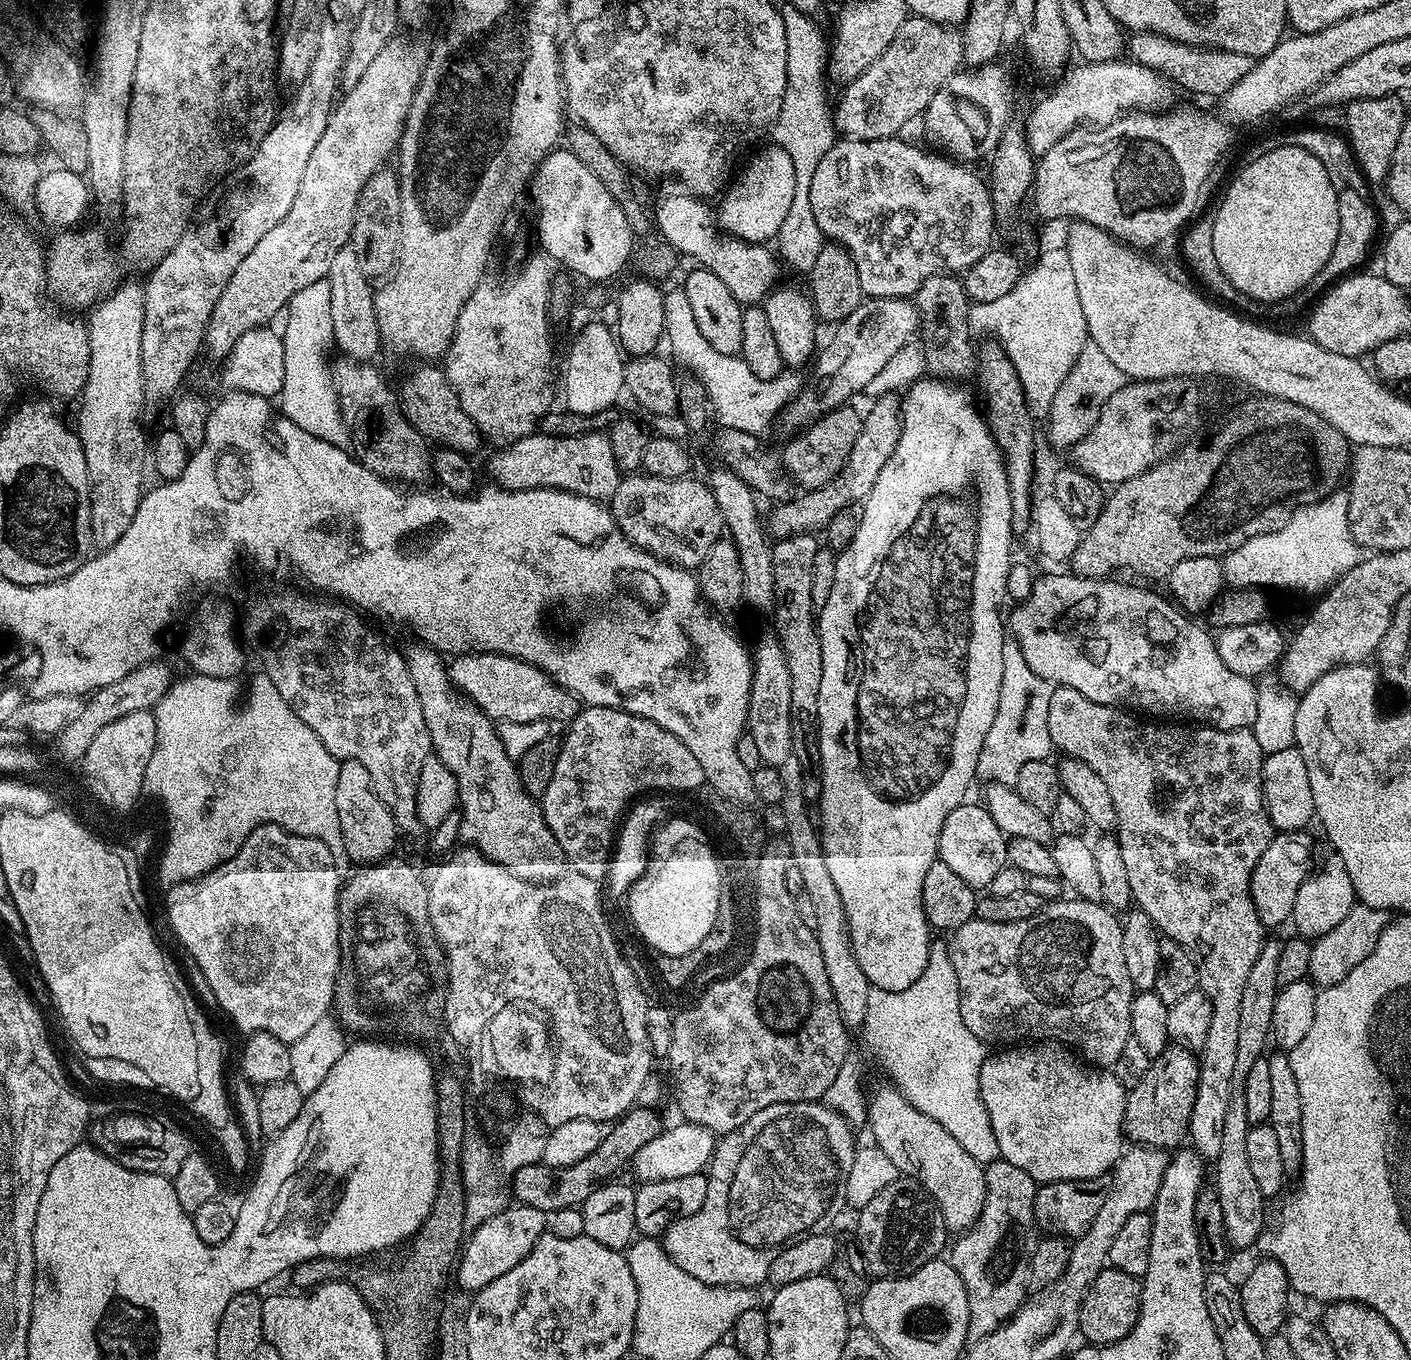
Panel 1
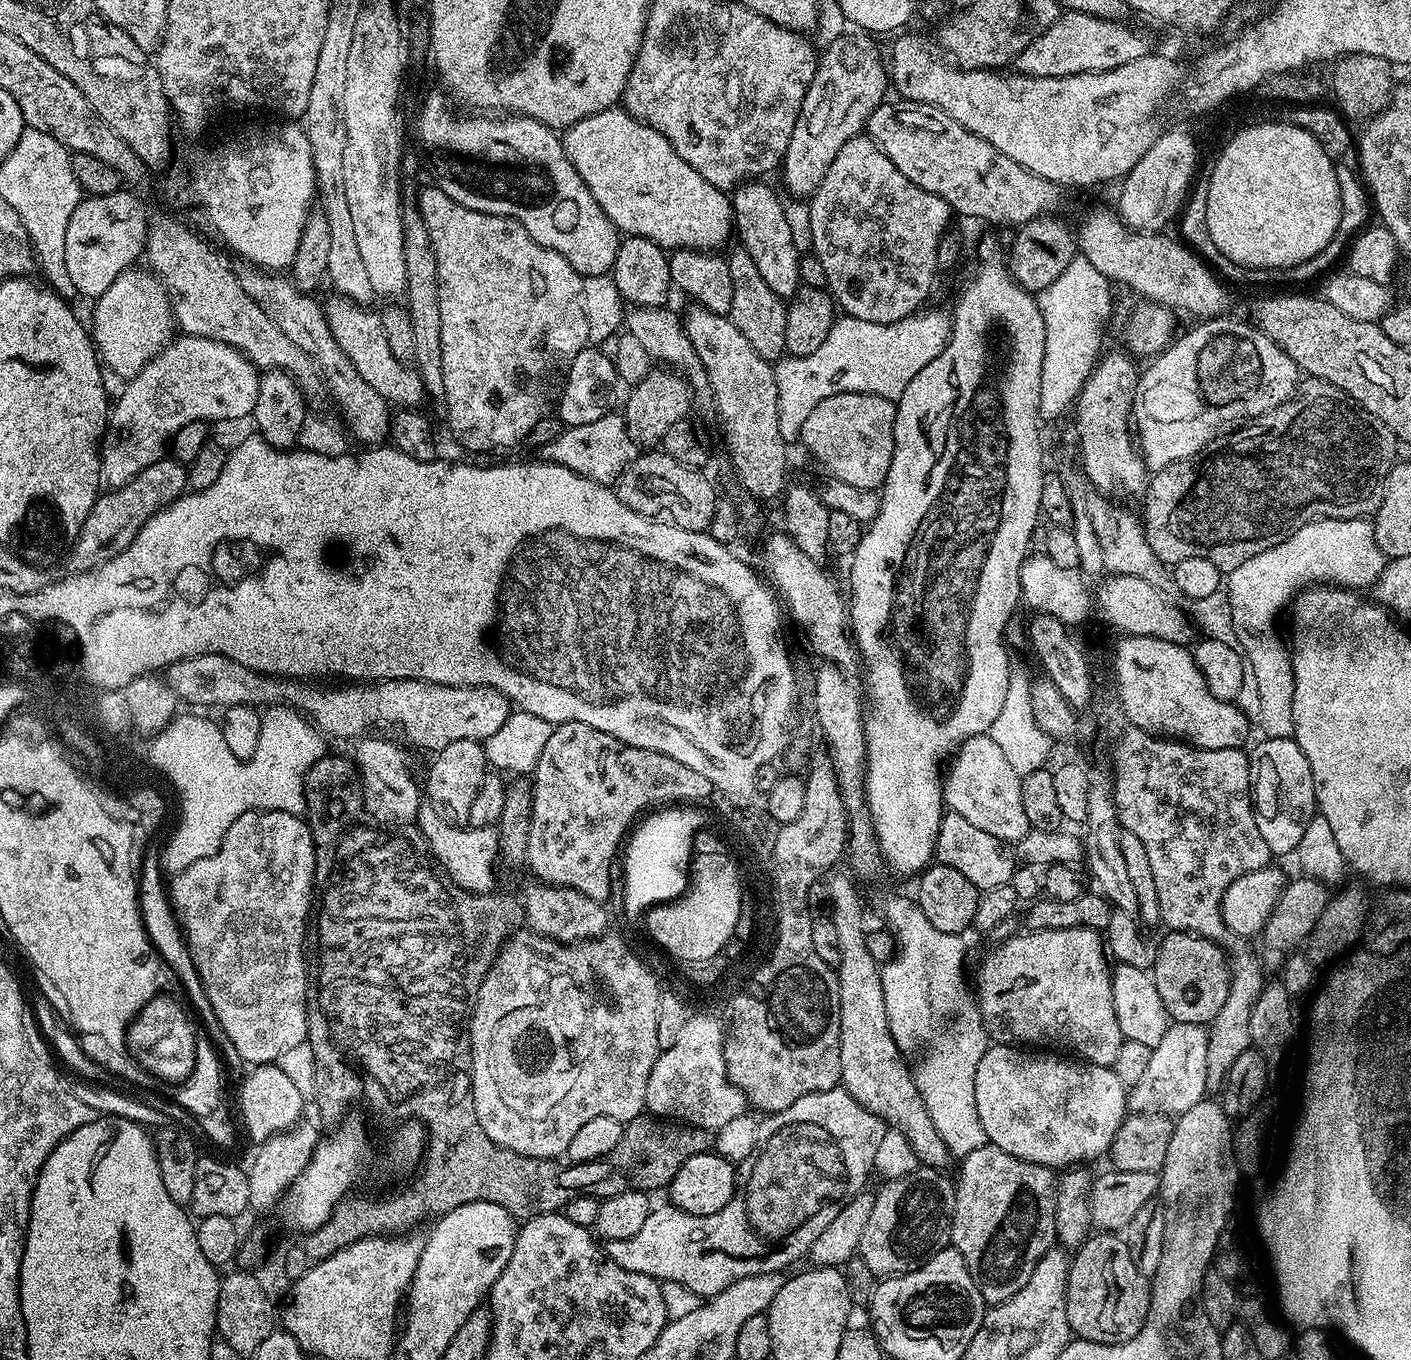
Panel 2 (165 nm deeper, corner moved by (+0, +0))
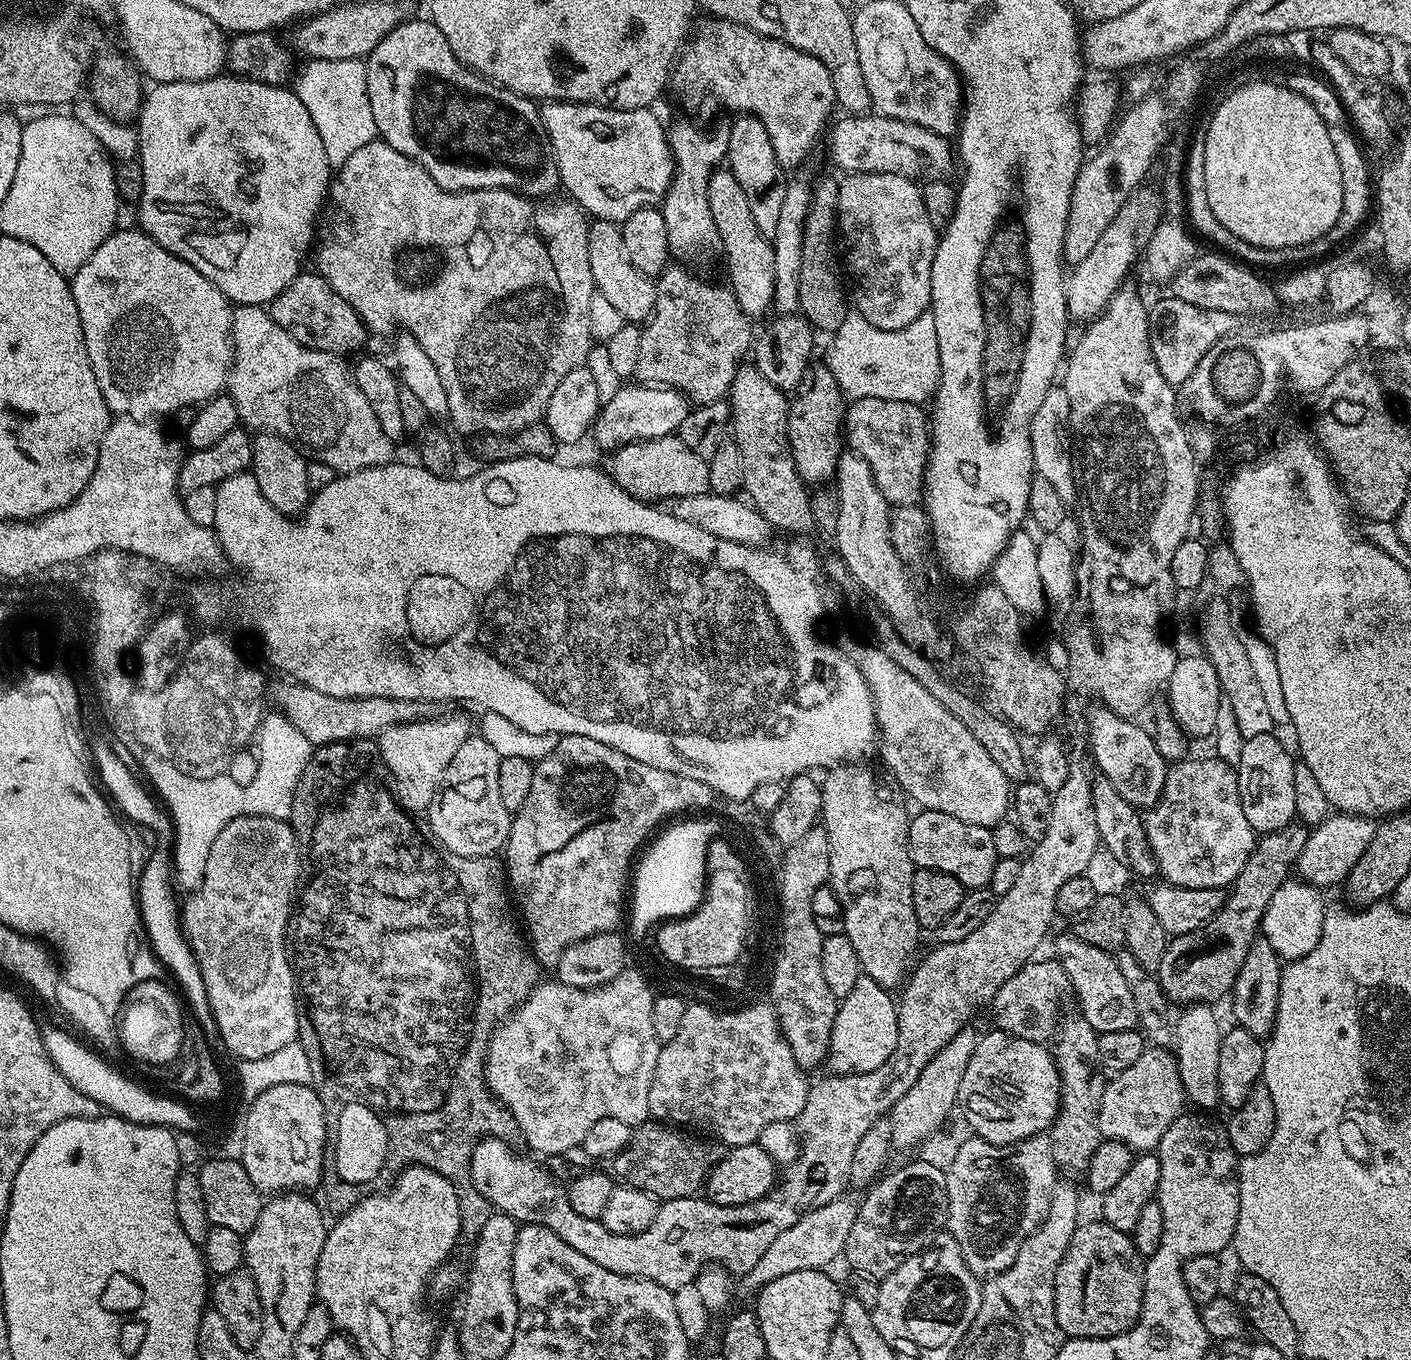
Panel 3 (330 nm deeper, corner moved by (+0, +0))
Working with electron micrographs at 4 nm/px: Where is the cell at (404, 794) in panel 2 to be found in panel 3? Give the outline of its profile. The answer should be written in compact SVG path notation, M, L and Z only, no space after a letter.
M442 716L415 720L409 724L395 724L378 737L378 749L387 775L394 785L394 795L400 801L400 807L409 814L427 813L440 789L446 766L450 766L454 754L458 754L458 746L462 746L462 742L473 735L473 721L471 724L464 716Z

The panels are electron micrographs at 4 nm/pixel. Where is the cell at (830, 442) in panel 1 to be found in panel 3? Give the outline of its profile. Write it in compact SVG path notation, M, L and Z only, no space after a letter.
M886 398L853 400L844 414L842 436L852 453L870 466L870 474L889 506L921 503L930 447L930 420L921 405Z

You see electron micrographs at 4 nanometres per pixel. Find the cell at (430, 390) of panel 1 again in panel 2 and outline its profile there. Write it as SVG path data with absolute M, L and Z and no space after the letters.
M332 294L322 305L338 346L346 350L358 374L362 374L362 378L366 378L366 382L370 382L370 386L374 386L374 390L378 390L389 405L415 409L420 403L425 403L426 393L420 374L411 363L394 358L394 350L390 350L379 311L371 312L371 307L353 304L350 298L339 294Z

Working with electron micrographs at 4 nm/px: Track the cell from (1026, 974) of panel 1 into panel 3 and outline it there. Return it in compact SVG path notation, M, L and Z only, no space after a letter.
M1033 959L1024 965L1014 978L1002 982L998 994L990 1005L992 1016L996 1019L995 1027L1001 1032L1009 1032L1011 1036L1026 1038L1035 1044L1044 1044L1053 1039L1054 1033L1061 1023L1060 1003L1064 995L1069 995L1070 985L1068 976L1059 960Z

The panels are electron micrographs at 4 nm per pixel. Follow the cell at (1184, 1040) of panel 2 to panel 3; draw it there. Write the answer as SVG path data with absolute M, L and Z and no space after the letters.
M1148 1046L1145 1047L1142 1058L1130 1066L1130 1070L1122 1070L1122 1074L1111 1077L1104 1085L1102 1094L1102 1110L1098 1114L1098 1126L1104 1140L1117 1140L1137 1153L1144 1154L1155 1149L1159 1145L1162 1134L1176 1119L1185 1111L1186 1097L1179 1077L1179 1066L1176 1057L1167 1047Z

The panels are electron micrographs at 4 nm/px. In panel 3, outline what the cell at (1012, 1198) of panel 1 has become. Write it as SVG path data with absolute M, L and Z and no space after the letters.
M1048 1134L1031 1136L1013 1144L991 1144L979 1138L964 1140L960 1149L946 1164L948 1177L947 1231L958 1242L966 1266L977 1278L996 1276L1018 1258L1022 1242L1046 1218L1052 1205L1052 1192L1058 1183L1058 1169L1052 1157L1052 1137Z

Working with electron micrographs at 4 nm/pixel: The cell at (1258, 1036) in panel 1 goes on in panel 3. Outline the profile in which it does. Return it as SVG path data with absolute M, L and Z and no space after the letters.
M1330 814L1320 824L1309 831L1306 844L1302 847L1300 857L1295 862L1295 871L1299 879L1313 887L1327 890L1335 884L1343 885L1354 862L1362 858L1366 846L1374 839L1377 821L1371 816L1349 816L1347 814Z

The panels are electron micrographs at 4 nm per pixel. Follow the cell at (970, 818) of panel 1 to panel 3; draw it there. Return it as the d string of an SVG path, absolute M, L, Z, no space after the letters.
M920 810L917 813L908 822L908 853L913 865L950 874L968 890L989 887L998 859L992 829L962 822L962 818L938 810Z

